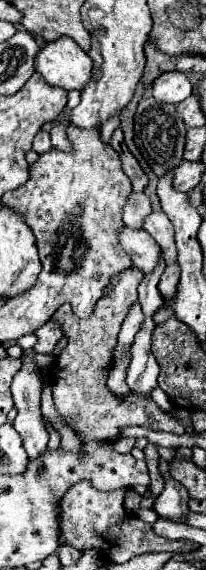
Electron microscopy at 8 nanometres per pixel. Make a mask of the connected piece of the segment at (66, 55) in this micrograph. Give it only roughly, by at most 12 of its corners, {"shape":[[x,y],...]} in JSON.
{"shape":[[72,38],[40,46],[36,72],[82,90],[92,60]]}

